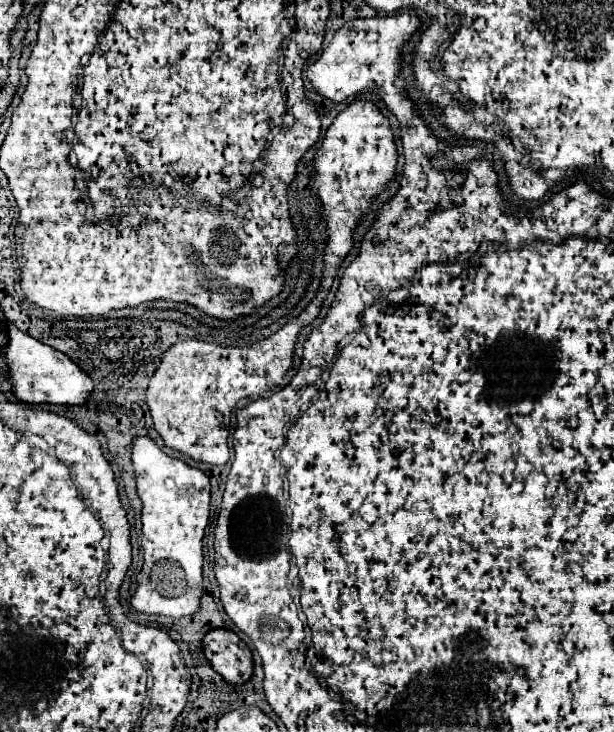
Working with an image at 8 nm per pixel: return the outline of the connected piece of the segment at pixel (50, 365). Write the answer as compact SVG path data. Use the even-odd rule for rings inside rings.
M10 324L10 344L4 350L8 362L8 374L14 386L14 394L28 404L60 404L60 406L84 406L94 390L92 378L80 370L66 354L34 340L32 336Z

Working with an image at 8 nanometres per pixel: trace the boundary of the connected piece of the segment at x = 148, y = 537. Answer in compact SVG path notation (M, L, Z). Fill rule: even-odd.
M148 436L134 438L132 464L136 470L138 496L144 504L144 568L132 606L144 614L172 618L194 616L200 610L200 598L204 594L202 538L210 516L210 480L202 470L166 456Z

